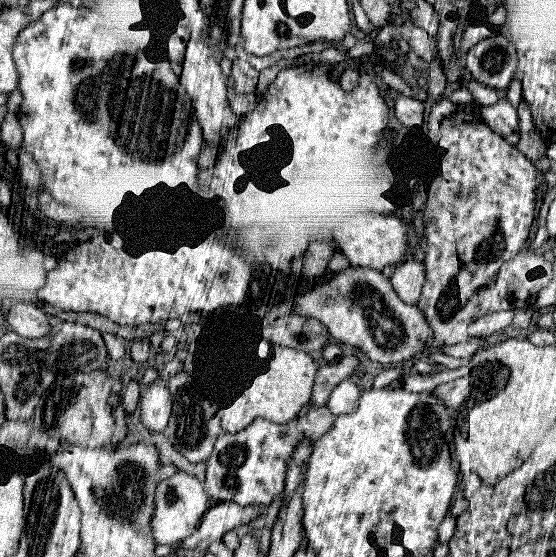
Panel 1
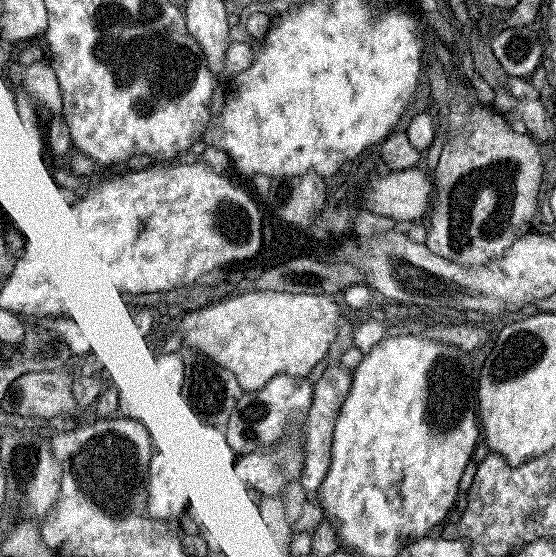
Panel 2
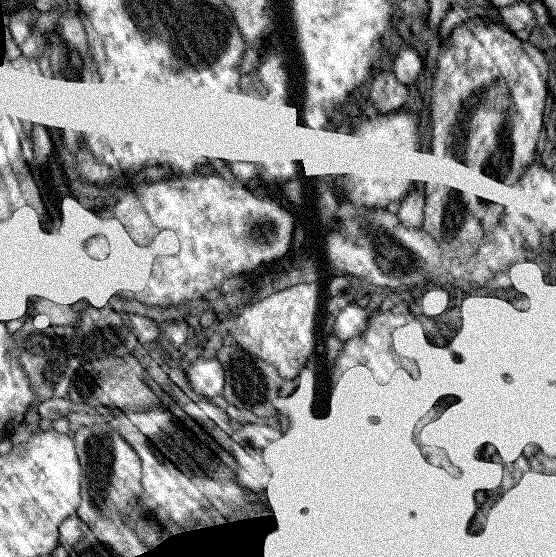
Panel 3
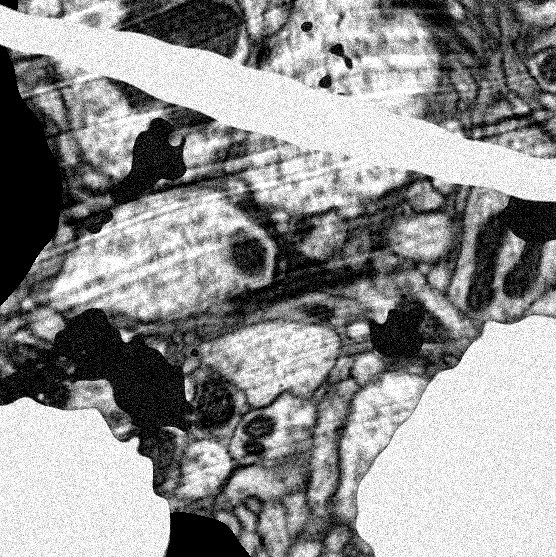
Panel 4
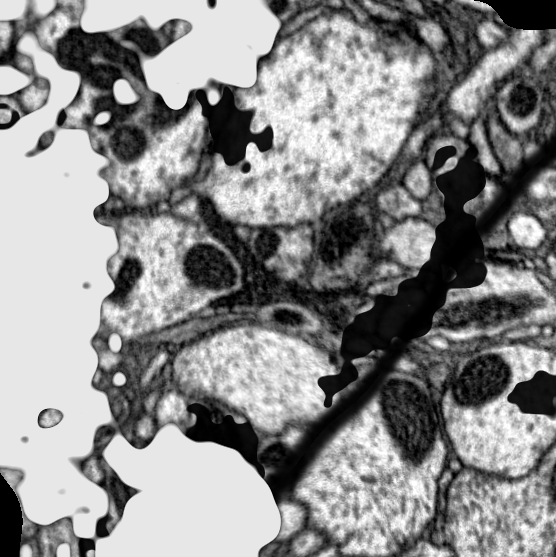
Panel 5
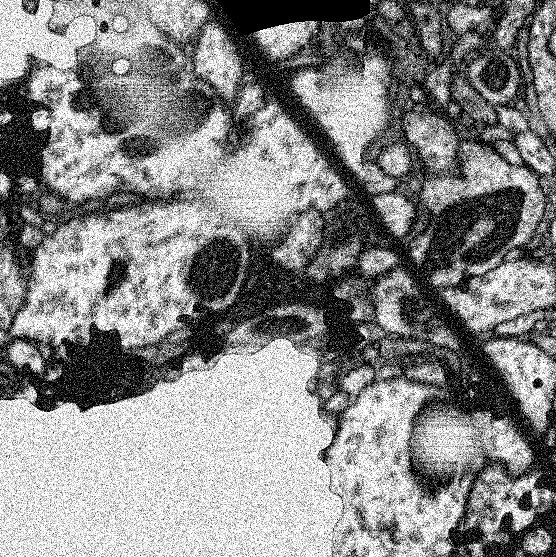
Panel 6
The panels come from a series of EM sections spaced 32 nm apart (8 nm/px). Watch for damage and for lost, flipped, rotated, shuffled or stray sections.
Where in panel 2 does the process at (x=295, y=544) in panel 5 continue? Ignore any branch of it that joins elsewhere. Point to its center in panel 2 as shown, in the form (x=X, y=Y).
(x=325, y=539)

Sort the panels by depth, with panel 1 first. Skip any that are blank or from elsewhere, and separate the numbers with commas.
1, 3, 4, 2, 6, 5

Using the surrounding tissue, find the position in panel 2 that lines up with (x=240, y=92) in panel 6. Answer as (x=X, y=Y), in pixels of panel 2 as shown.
(x=225, y=51)

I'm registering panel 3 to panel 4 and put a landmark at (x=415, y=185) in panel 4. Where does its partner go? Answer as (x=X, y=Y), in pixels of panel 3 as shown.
(x=378, y=81)

